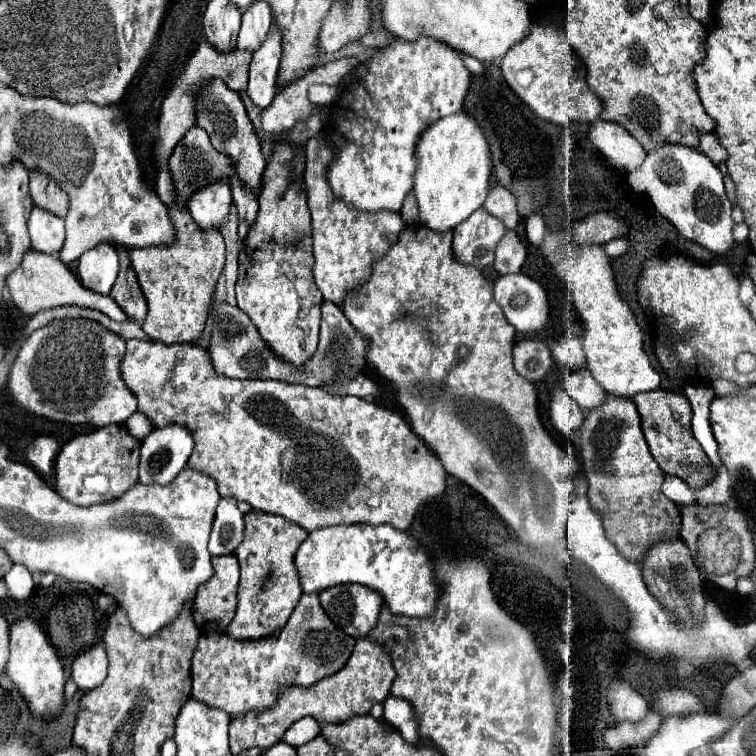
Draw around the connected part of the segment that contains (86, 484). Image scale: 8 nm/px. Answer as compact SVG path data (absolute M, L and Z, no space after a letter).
M109 425L87 435L73 437L55 461L55 491L73 505L91 507L119 499L137 483L139 441L131 439L123 425Z

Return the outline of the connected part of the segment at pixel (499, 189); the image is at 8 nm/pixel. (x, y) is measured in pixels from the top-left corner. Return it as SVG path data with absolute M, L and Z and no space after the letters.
M493 185L489 189L489 195L487 195L485 203L483 203L483 209L487 209L491 215L499 217L507 225L507 229L515 229L517 223L519 223L515 197L503 185Z

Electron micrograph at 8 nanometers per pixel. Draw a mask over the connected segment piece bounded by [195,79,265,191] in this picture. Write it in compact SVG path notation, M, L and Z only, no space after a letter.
M211 79L211 83L207 83L201 91L203 93L199 93L195 97L195 119L197 119L195 125L203 127L211 135L211 143L217 151L221 151L233 159L235 171L243 179L243 183L247 183L253 191L259 191L261 173L265 167L265 157L261 155L259 139L257 139L255 129L247 117L247 111L243 107L239 93L229 89L219 79Z

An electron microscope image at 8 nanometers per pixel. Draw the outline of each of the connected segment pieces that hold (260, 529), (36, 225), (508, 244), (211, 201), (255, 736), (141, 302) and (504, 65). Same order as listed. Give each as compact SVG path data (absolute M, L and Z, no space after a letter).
M251 509L243 515L243 519L243 541L235 549L241 567L239 605L235 619L227 627L227 635L233 639L259 639L281 631L303 595L295 575L293 557L307 537L307 531L303 527L295 527L289 519L263 513L259 509Z
M33 205L31 215L27 219L29 235L31 235L31 247L43 253L57 253L59 247L63 247L65 239L65 227L63 219L57 215L51 215L43 211L41 207Z
M507 231L505 237L497 245L493 267L495 267L495 271L499 275L519 273L525 257L527 257L527 251L525 251L525 245L519 241L517 233L515 231Z
M219 181L213 183L201 191L197 191L187 209L191 213L191 217L195 219L195 223L199 225L199 229L209 229L209 227L223 227L223 223L229 217L229 209L231 209L231 189L229 183Z
M359 639L349 663L335 675L315 683L309 689L301 689L301 687L285 689L279 695L279 701L275 703L275 707L259 715L247 713L247 715L231 719L229 723L231 753L239 755L241 751L251 747L259 747L261 751L269 749L271 745L283 739L285 731L295 721L299 721L305 715L313 715L317 721L323 721L323 723L345 723L355 715L367 715L375 703L383 703L383 699L387 699L393 679L395 679L395 671L393 671L389 655L371 639Z
M115 245L115 251L119 255L121 271L119 271L119 277L111 289L111 297L117 301L117 305L123 309L123 313L127 317L135 319L137 323L143 323L143 319L147 317L147 303L145 303L143 291L139 287L137 275L133 271L131 259L129 259L131 249Z
M533 23L531 35L523 43L507 51L507 55L501 61L501 71L509 87L531 107L531 111L535 111L535 115L539 115L545 121L568 127L576 122L593 123L595 119L599 119L601 113L601 101L589 91L583 93L579 89L571 89L573 97L571 99L567 97L569 95L567 81L577 79L577 73L581 73L579 65L581 63L573 47L567 43L565 35L555 25Z

